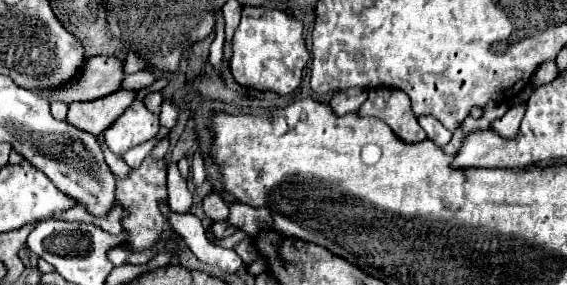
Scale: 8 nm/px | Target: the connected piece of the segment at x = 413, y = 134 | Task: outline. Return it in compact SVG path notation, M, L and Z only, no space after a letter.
M392 87L372 89L364 105L358 109L358 115L382 119L404 143L420 143L426 139L426 133L422 131L412 113L410 97L400 89Z

